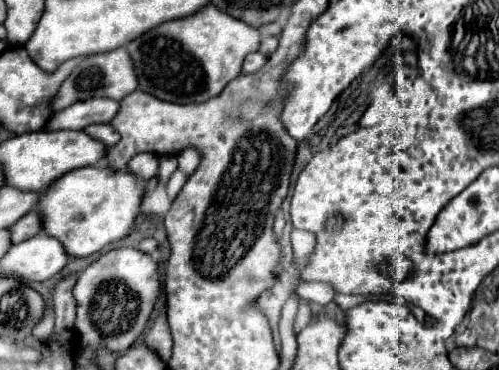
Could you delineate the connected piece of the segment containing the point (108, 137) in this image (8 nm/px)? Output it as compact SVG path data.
M104 123L104 125L88 125L84 131L86 131L90 137L102 141L106 147L112 147L112 145L116 145L116 143L120 141L120 135L118 135L118 133L114 131L114 127L108 125L108 123Z

